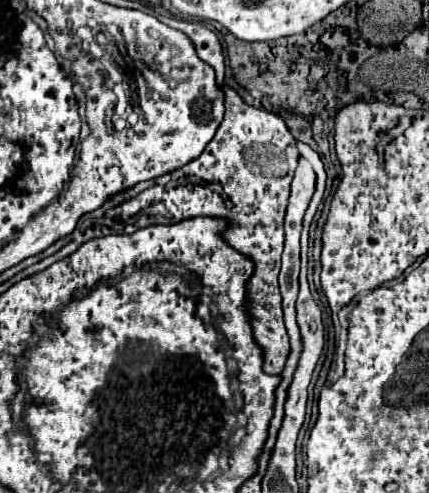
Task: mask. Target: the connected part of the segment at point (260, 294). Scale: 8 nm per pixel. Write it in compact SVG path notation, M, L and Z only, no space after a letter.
M175 21L171 27L183 31L185 35L189 35L189 39L195 43L197 47L197 53L199 57L209 63L215 73L217 73L217 83L221 85L221 89L225 91L225 114L221 127L218 127L215 136L208 143L207 147L201 154L199 159L195 159L193 163L187 163L183 169L176 170L177 179L189 179L189 182L180 184L169 191L169 179L171 174L166 174L161 181L161 185L157 187L151 187L143 193L139 193L135 199L131 201L125 201L123 205L115 207L113 211L113 217L117 221L127 221L129 223L129 217L135 215L139 209L147 207L149 203L153 201L163 201L169 199L197 199L197 197L203 197L203 187L209 188L209 183L219 183L223 185L223 191L231 199L233 207L226 208L226 205L221 198L221 203L217 203L217 211L209 211L209 215L197 215L197 216L211 216L211 217L225 217L229 221L229 229L225 231L225 239L227 243L231 243L231 247L235 247L237 251L249 255L253 261L255 261L255 273L247 285L247 295L251 299L251 311L253 311L253 335L255 335L255 341L263 347L263 353L265 353L265 363L263 363L263 371L269 373L269 375L279 375L283 369L285 369L285 363L287 363L287 357L289 357L289 335L287 335L287 329L285 329L285 321L283 321L283 307L281 307L281 293L279 293L279 283L277 283L277 275L279 275L279 267L281 267L281 253L283 253L283 217L285 217L285 211L287 211L287 205L289 205L289 187L291 187L291 181L293 181L293 171L285 171L285 167L281 167L281 163L285 163L287 159L287 153L293 149L293 143L297 141L285 121L269 111L265 111L263 108L255 108L248 105L241 97L239 93L235 93L227 83L225 83L225 59L223 59L223 47L221 47L221 41L219 37L213 33L211 29L207 29L205 25L199 25L199 23L187 23L187 21Z

